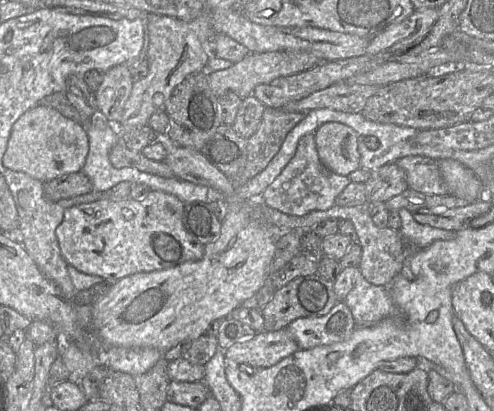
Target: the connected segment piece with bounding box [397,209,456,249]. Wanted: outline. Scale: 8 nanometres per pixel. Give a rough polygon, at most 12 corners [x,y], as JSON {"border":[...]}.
{"border":[[407,209],[397,213],[399,233],[412,249],[450,240],[451,230],[418,223]]}

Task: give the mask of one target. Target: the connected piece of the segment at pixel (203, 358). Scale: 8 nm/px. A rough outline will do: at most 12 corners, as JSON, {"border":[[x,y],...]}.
{"border":[[203,334],[163,351],[169,362],[185,359],[205,365],[215,354],[217,337]]}

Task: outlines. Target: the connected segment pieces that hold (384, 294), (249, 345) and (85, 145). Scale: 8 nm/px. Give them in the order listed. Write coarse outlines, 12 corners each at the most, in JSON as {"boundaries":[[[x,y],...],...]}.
{"boundaries":[[[363,275],[343,301],[355,327],[398,314],[386,287]],[[284,328],[224,350],[238,364],[268,368],[299,350]],[[38,104],[13,125],[3,165],[42,182],[85,165],[82,123]]]}

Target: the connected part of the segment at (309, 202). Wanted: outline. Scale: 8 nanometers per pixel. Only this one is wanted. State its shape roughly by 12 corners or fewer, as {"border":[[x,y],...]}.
{"border":[[314,134],[259,195],[282,213],[327,210],[350,183],[326,168]]}

